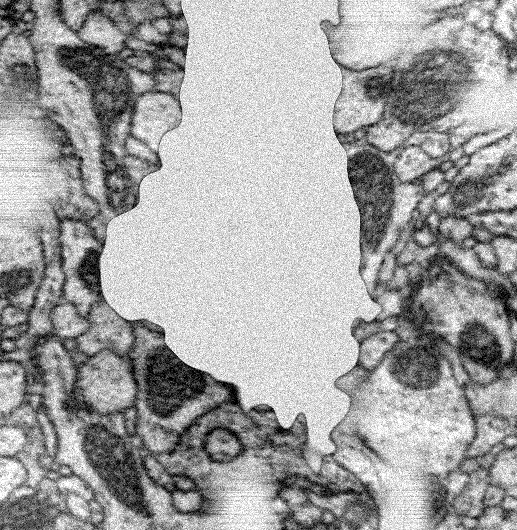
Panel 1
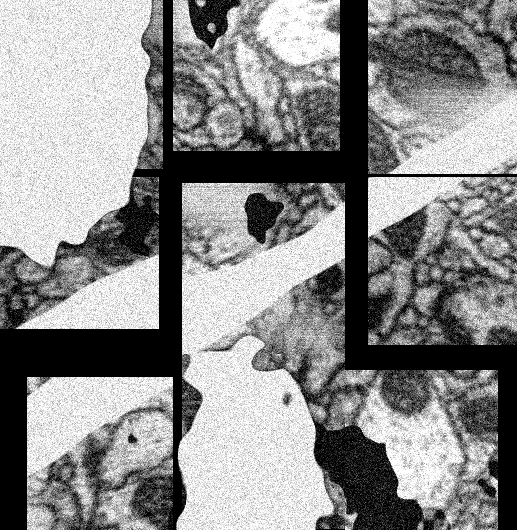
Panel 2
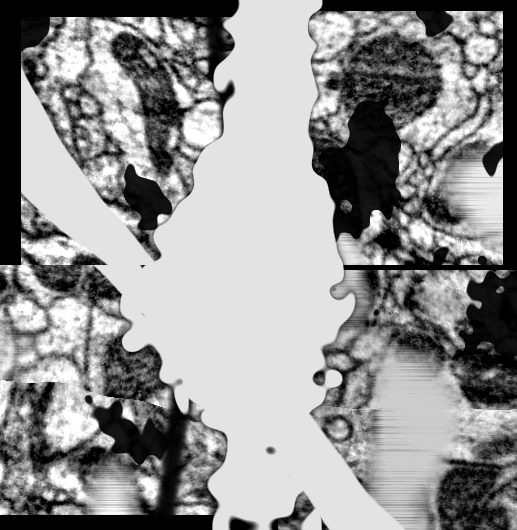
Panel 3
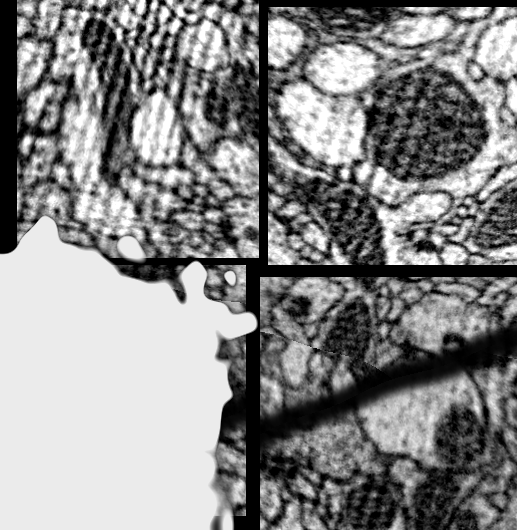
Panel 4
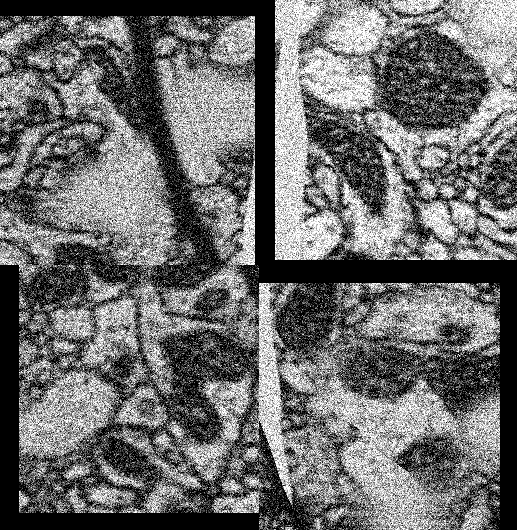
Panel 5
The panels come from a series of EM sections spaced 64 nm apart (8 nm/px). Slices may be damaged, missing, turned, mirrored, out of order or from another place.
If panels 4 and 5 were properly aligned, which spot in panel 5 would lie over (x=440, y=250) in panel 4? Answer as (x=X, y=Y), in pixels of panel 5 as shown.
(x=450, y=211)

